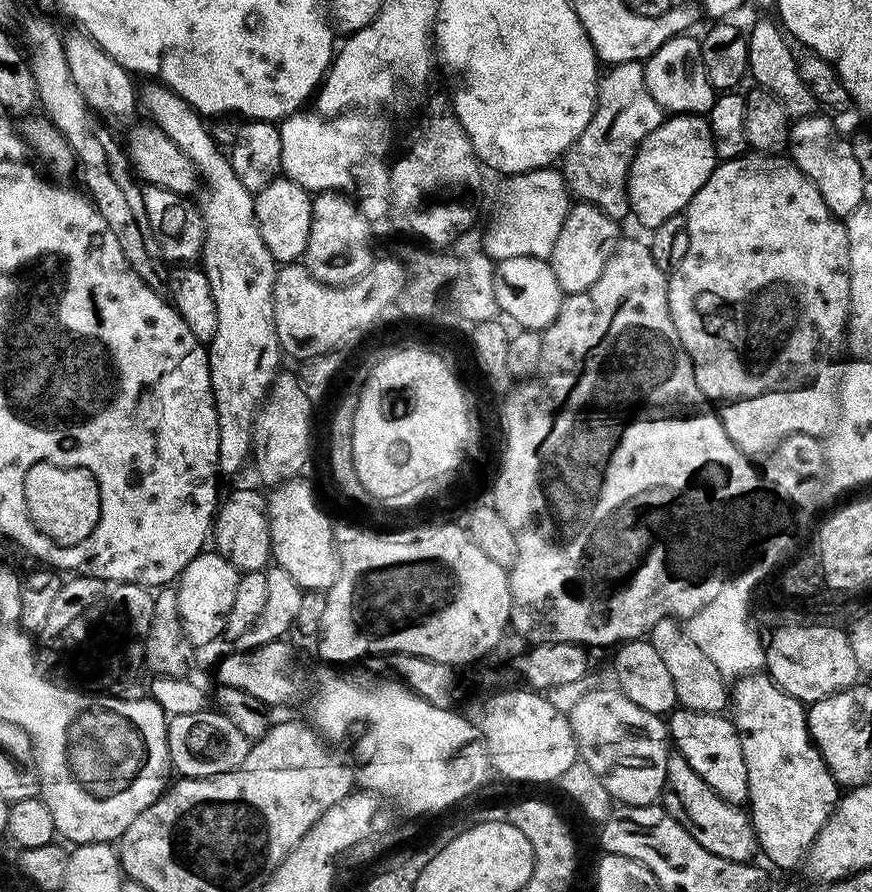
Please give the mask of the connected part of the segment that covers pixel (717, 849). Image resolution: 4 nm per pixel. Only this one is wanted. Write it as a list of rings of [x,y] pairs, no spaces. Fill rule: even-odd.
[[[679,754],[669,755],[666,762],[662,806],[692,835],[694,842],[706,846],[710,854],[745,862],[753,859],[752,851],[755,853],[758,845],[749,813],[743,807],[727,804],[718,798],[718,794],[714,794],[714,790],[710,790],[694,770],[690,770],[686,758]]]

